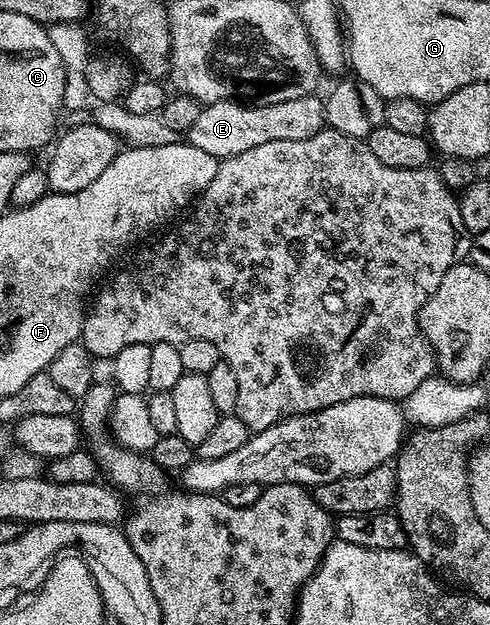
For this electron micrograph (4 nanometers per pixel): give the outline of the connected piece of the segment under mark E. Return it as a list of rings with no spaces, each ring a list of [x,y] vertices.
[[[317,94],[265,102],[269,104],[241,103],[245,102],[231,99],[204,105],[195,126],[189,128],[188,143],[207,150],[207,154],[224,158],[243,154],[243,150],[251,150],[251,146],[263,146],[263,142],[299,142],[299,138],[311,138],[326,127],[325,105]]]

